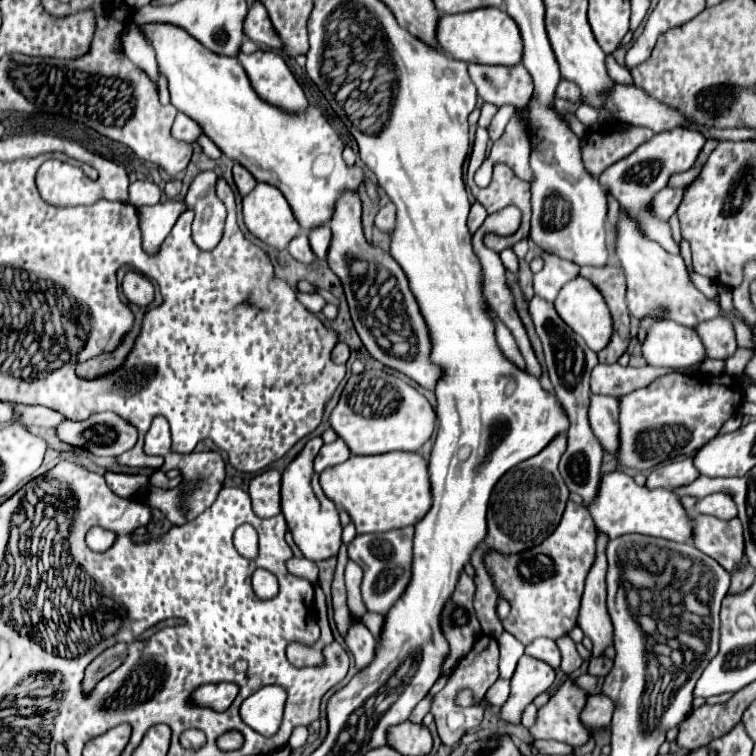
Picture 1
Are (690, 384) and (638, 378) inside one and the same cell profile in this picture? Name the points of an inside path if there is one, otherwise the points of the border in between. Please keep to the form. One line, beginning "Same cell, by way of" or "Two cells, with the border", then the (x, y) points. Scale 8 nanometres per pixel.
Two cells, with the border (619, 398), (636, 389), (647, 387), (652, 381), (664, 375), (672, 374), (674, 371)

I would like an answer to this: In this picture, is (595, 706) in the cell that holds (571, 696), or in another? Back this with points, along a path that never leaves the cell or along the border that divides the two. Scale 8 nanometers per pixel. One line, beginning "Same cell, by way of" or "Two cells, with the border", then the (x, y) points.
Two cells, with the border (589, 695), (586, 704), (582, 709), (581, 715), (579, 716), (579, 720), (581, 720), (582, 725), (586, 728), (586, 731), (589, 731), (592, 734)

